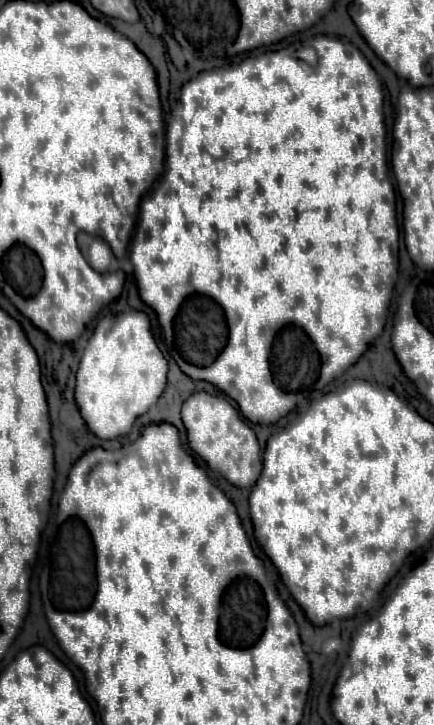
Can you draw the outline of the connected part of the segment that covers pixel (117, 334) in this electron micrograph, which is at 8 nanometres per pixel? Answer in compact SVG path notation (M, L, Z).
M108 304L106 315L95 326L75 374L75 404L81 412L81 418L85 420L87 430L101 440L115 440L119 436L125 436L131 430L133 422L159 400L167 380L167 360L155 344L149 318L131 307L128 311L115 314L110 310L111 304Z

